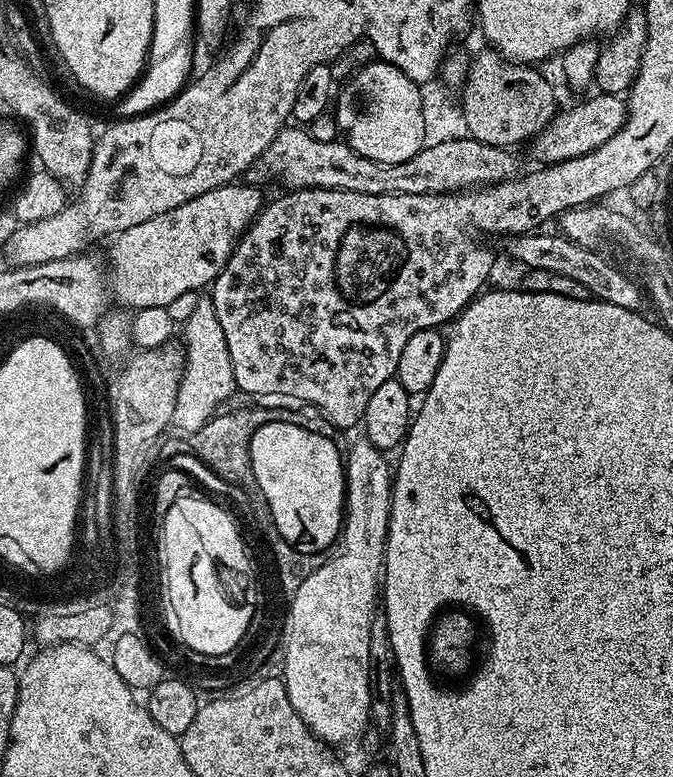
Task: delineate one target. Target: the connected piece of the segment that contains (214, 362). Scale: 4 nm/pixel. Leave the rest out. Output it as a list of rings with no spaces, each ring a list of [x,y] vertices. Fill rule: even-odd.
[[[204,298],[192,308],[188,321],[184,324],[184,376],[180,380],[178,398],[174,406],[172,422],[175,431],[180,434],[191,434],[197,432],[206,422],[221,411],[222,406],[231,398],[232,392],[237,391],[234,370],[230,366],[230,350],[226,346],[226,334],[222,334],[222,325],[218,322],[218,314],[214,314],[214,306],[211,299]]]

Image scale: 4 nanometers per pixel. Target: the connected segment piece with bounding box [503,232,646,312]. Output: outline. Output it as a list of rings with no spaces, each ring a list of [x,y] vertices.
[[[547,232],[524,233],[507,237],[503,244],[510,257],[524,264],[527,269],[549,270],[550,273],[565,275],[585,286],[595,299],[608,301],[612,305],[622,306],[632,311],[643,311],[646,298],[641,285],[635,282],[610,261],[606,260],[601,251],[578,245],[564,235]]]

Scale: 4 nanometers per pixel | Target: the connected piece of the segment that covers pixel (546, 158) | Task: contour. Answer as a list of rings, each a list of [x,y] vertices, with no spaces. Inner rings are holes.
[[[616,94],[595,95],[565,112],[564,109],[557,111],[555,118],[538,135],[532,137],[530,147],[533,154],[540,159],[541,165],[566,162],[570,158],[590,154],[590,150],[598,150],[598,146],[610,142],[610,138],[614,138],[614,134],[622,130],[624,119],[628,117],[625,101]]]

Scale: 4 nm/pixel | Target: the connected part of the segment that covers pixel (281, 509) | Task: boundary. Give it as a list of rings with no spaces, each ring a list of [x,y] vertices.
[[[288,418],[282,422],[266,422],[258,426],[258,430],[254,430],[250,438],[248,453],[254,470],[256,488],[268,503],[269,514],[272,515],[272,522],[277,527],[278,534],[294,550],[327,553],[327,548],[337,543],[342,531],[346,511],[346,464],[334,441],[332,436],[323,436],[314,430],[302,430],[302,426],[294,426]]]

